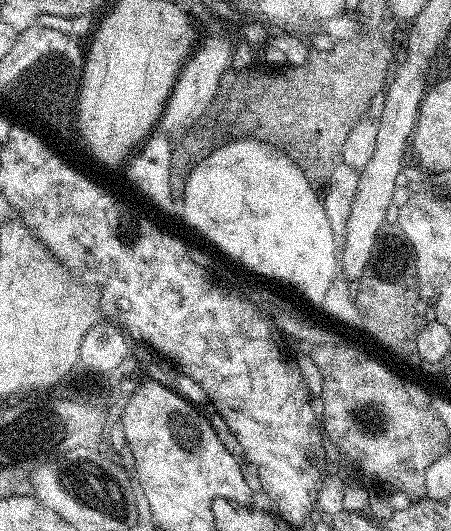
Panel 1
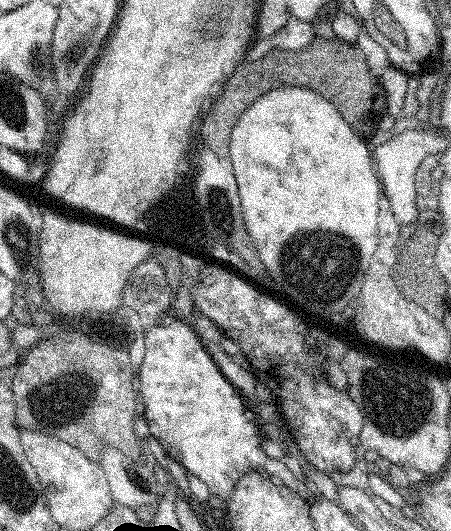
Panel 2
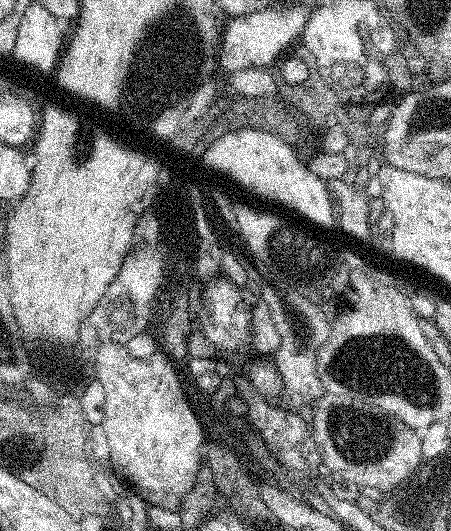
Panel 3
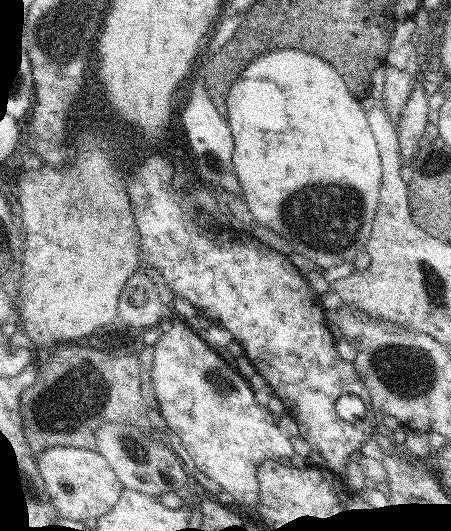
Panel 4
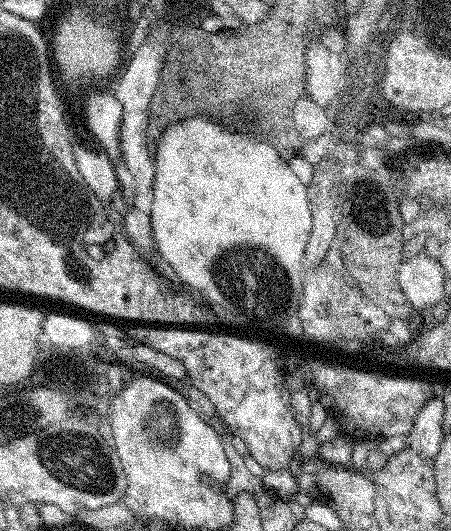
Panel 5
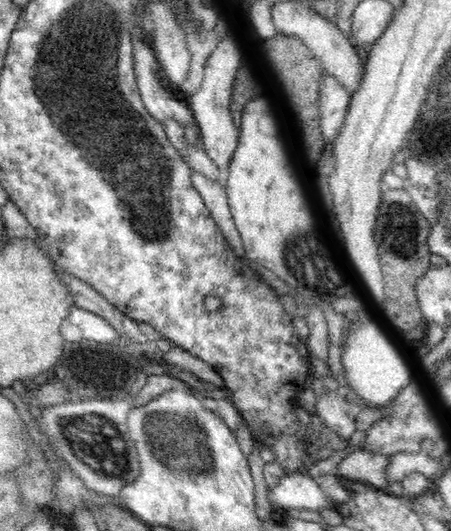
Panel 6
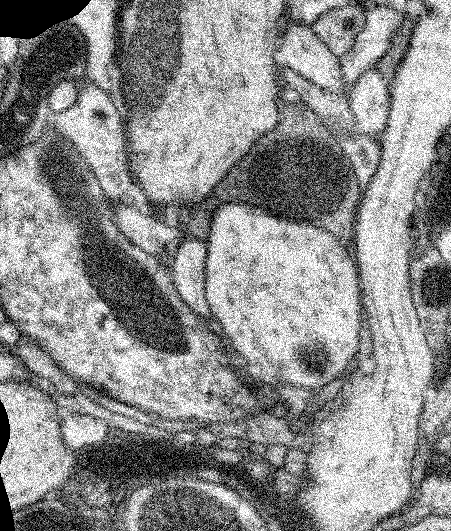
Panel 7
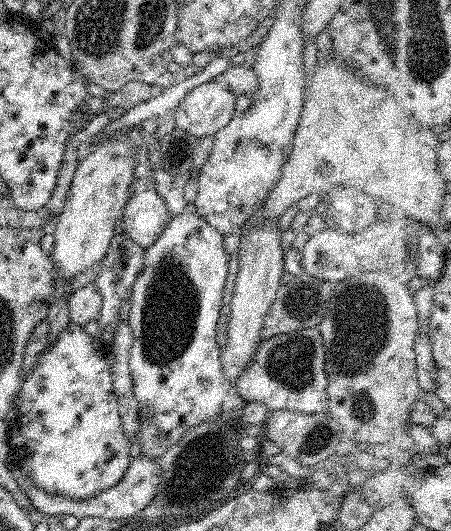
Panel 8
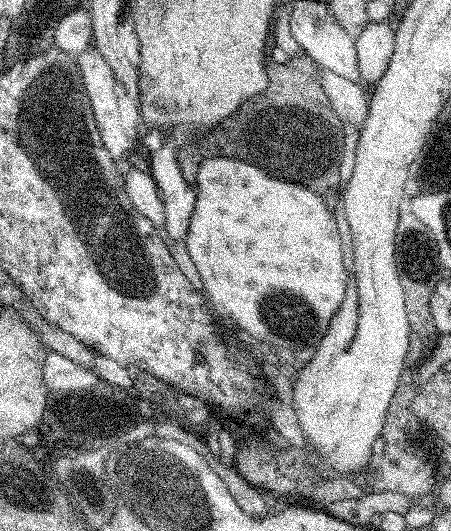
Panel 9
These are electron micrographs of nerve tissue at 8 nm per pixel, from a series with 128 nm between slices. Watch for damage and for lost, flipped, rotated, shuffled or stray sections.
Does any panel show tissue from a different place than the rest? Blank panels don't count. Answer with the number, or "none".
8

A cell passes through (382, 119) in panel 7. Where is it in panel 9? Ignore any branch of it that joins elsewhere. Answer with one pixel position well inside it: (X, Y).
(375, 47)

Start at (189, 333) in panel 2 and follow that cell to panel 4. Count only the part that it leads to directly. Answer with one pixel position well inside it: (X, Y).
(215, 411)

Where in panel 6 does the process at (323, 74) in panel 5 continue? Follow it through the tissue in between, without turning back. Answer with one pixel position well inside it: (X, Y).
(293, 18)

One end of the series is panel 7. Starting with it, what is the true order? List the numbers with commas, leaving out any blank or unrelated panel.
7, 9, 6, 5, 1, 4, 2, 3

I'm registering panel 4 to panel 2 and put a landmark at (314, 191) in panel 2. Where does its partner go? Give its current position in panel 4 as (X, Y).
(313, 141)

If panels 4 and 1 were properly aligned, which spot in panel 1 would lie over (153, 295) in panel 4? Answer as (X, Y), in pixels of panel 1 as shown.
(122, 336)

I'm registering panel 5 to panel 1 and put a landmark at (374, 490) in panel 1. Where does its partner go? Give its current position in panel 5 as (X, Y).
(356, 440)

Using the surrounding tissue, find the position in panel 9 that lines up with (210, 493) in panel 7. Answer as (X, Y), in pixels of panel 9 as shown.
(174, 449)

